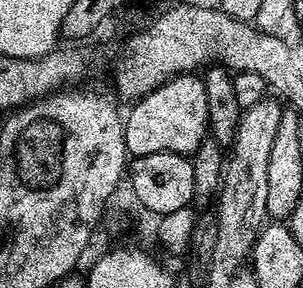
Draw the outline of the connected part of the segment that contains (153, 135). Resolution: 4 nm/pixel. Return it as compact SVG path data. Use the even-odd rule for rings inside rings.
M195 72L179 73L133 105L124 117L124 138L132 157L155 153L192 155L209 134L204 78Z

